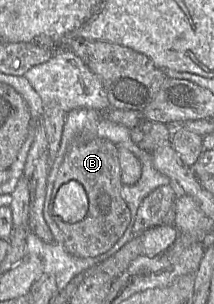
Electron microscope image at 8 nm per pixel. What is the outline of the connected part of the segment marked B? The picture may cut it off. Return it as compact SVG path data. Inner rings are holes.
M92 133L75 136L67 148L59 167L51 197L59 188L75 180L81 184L88 198L88 211L83 220L74 224L57 222L64 238L64 247L72 256L93 258L106 253L123 236L130 224L131 212L122 198L121 168L117 146L108 139L98 138Z

